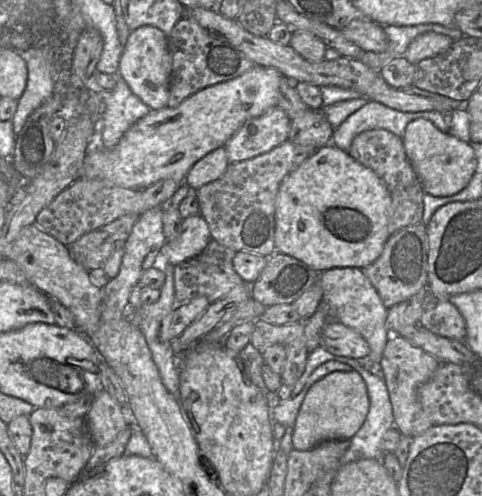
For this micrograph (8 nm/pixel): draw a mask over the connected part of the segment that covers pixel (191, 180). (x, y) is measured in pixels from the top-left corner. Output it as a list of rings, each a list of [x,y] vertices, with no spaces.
[[[224,147],[212,150],[199,159],[188,171],[183,183],[192,191],[219,179],[229,166]]]

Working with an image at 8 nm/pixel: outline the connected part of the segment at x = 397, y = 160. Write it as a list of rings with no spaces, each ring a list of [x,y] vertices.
[[[385,129],[367,130],[354,137],[348,154],[370,168],[384,181],[391,197],[388,210],[388,228],[391,235],[396,233],[399,228],[422,221],[425,192],[407,158],[402,138]]]

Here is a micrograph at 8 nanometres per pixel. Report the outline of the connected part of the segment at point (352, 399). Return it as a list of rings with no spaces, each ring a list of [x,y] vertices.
[[[336,371],[316,382],[301,404],[292,431],[296,450],[308,451],[332,440],[350,440],[363,425],[369,411],[366,384],[356,371]]]

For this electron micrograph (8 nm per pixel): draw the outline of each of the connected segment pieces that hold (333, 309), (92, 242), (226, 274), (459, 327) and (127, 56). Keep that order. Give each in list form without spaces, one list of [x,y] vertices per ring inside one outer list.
[[[335,267],[320,273],[317,280],[323,289],[323,303],[327,305],[329,317],[357,331],[370,348],[369,356],[364,359],[379,365],[390,338],[386,327],[388,309],[382,303],[369,279],[360,268]]]
[[[97,230],[82,235],[68,246],[72,258],[87,271],[103,268],[114,248],[115,243],[101,240],[101,232]]]
[[[211,239],[205,250],[174,267],[174,286],[177,304],[187,303],[199,297],[207,298],[210,303],[225,297],[233,289],[245,283],[233,267],[236,252]]]
[[[432,299],[424,310],[419,325],[445,338],[457,341],[465,341],[466,338],[464,318],[450,300]]]
[[[150,25],[140,26],[131,31],[122,49],[118,74],[150,110],[167,106],[171,76],[171,56],[167,36],[159,28]]]

